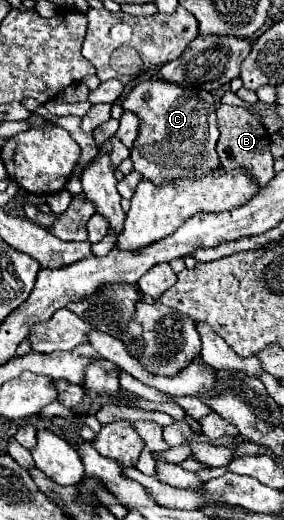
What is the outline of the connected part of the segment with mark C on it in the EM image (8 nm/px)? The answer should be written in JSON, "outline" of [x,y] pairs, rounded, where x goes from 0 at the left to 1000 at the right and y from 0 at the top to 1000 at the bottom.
{"outline":[[[546,148],[496,156],[454,187],[433,194],[440,213],[475,213],[496,225],[489,263],[461,287],[461,310],[475,329],[489,329],[525,348],[574,356],[574,348],[616,348],[630,340],[701,340],[701,333],[757,333],[778,321],[757,279],[771,263],[771,248],[757,237],[757,194],[750,183],[729,175],[694,171],[644,171],[630,163],[602,163],[588,156],[560,156]]]}

